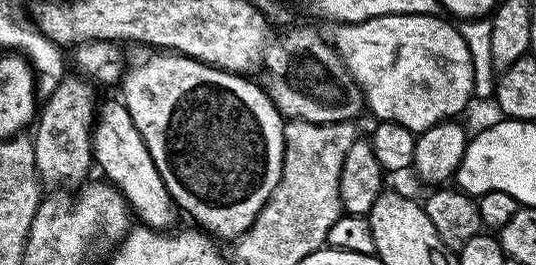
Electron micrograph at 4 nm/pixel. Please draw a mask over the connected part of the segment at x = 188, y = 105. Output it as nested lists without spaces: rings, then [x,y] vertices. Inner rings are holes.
[[[150,52],[147,54],[150,55],[143,62],[138,62],[135,66],[133,63],[132,68],[127,69],[120,83],[120,91],[122,90],[120,100],[128,108],[128,112],[132,116],[132,124],[136,124],[168,192],[174,197],[175,207],[183,215],[191,214],[199,222],[197,225],[203,231],[213,235],[215,239],[237,240],[254,223],[256,216],[260,216],[260,210],[264,208],[264,204],[268,204],[272,192],[276,192],[276,184],[280,184],[280,172],[284,164],[284,119],[282,113],[274,107],[274,102],[265,89],[259,83],[257,86],[254,80],[249,77],[230,74],[227,70],[217,70],[214,66],[198,62],[195,58],[186,58],[183,54],[173,52]]]

